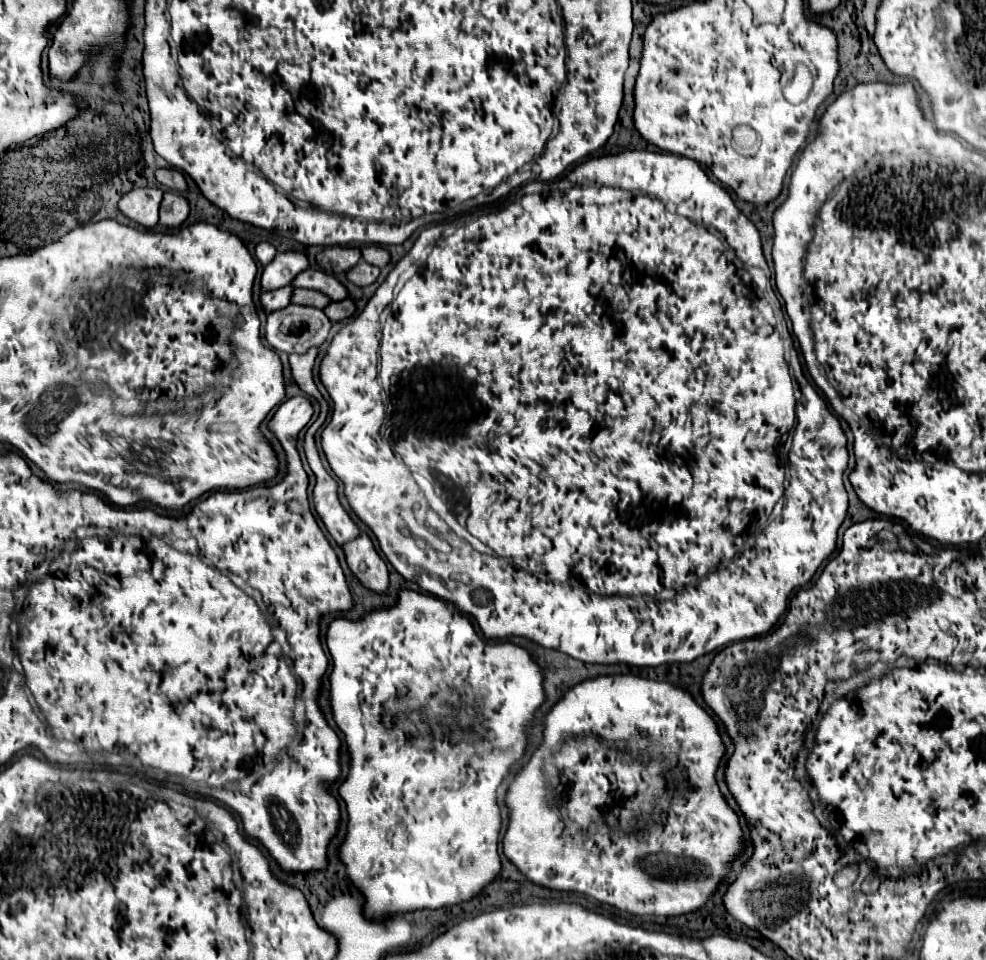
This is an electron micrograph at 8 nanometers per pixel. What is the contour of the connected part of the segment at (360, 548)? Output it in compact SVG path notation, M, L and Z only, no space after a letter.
M360 532L360 536L344 544L342 550L346 554L348 568L366 588L374 592L386 592L388 568L382 556L376 552L372 538L366 532Z

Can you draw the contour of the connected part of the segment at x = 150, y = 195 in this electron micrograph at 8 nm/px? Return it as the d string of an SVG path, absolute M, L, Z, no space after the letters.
M144 186L144 188L134 188L128 194L124 194L118 202L118 208L134 222L152 228L158 224L158 210L160 210L160 202L162 202L162 188L152 188L152 186Z

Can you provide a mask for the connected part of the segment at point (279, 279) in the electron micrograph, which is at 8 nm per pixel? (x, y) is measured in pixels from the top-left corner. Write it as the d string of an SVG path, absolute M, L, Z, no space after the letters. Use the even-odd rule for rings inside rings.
M282 252L264 268L262 290L276 290L288 286L300 272L308 270L310 262L304 252Z

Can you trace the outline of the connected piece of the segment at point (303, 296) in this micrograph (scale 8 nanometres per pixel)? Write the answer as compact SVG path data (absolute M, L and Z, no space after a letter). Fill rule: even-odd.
M294 288L292 296L294 296L294 304L314 306L314 308L326 308L332 302L322 292L318 292L318 290L306 290L306 288Z

